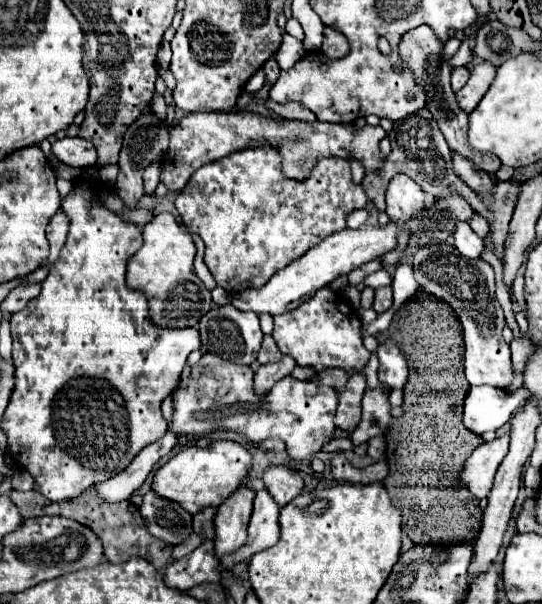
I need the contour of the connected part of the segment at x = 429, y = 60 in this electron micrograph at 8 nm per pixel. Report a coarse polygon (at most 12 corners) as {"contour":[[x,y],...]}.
{"contour":[[429,25],[407,31],[399,57],[453,153],[495,175],[501,161],[467,143],[451,61]]}

